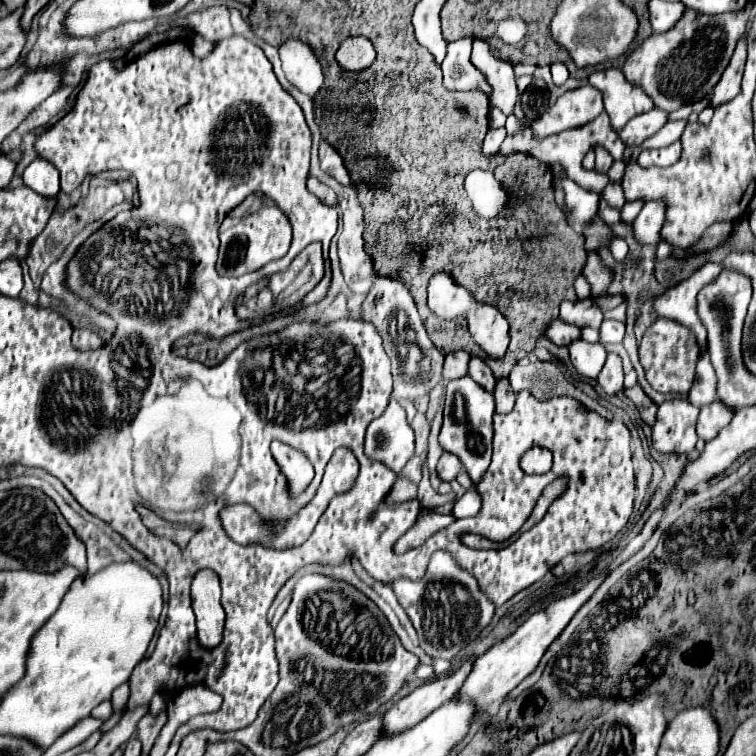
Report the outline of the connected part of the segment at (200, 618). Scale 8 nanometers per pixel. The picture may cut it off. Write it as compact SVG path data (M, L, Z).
M200 570L192 580L192 608L196 614L196 634L204 648L216 648L224 632L225 612L221 604L221 586L216 573Z

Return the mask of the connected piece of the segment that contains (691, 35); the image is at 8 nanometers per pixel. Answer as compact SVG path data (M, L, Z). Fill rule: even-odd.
M748 4L746 10L724 12L716 16L698 14L692 8L686 8L674 28L662 34L654 32L626 56L622 66L626 80L640 86L658 108L668 112L702 100L720 80L732 58L736 42L746 32L750 8L752 4Z

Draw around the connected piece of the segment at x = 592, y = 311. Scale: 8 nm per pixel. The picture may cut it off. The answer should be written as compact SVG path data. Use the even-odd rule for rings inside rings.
M594 298L588 300L576 300L576 302L562 302L560 304L560 318L568 324L574 324L578 328L600 328L602 324L602 310L596 306Z

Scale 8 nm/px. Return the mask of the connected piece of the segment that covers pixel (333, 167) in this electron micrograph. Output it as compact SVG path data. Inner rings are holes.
M324 140L320 142L320 166L322 166L322 170L326 174L334 176L340 184L348 184L348 186L352 184L350 174L348 174L346 166L344 166L340 154L328 142L324 142Z

